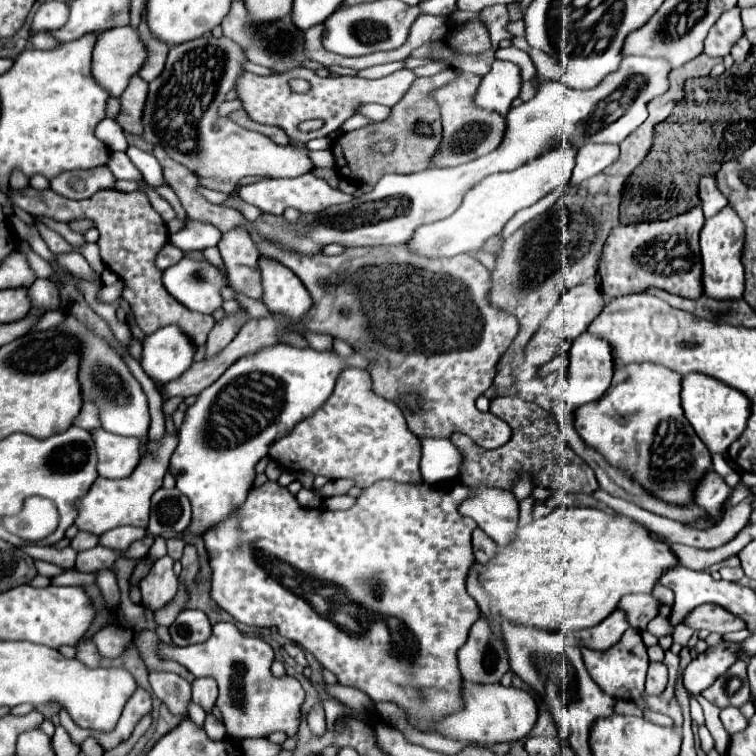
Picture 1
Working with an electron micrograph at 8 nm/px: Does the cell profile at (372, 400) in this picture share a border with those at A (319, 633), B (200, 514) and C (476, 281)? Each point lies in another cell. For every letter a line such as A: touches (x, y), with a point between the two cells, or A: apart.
A: touches (393, 480)
B: touches (319, 408)
C: touches (380, 394)

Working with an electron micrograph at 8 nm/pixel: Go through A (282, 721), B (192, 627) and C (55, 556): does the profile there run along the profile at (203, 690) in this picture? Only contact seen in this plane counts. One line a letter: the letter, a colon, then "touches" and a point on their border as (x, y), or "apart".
A: touches (216, 684)
B: apart
C: apart

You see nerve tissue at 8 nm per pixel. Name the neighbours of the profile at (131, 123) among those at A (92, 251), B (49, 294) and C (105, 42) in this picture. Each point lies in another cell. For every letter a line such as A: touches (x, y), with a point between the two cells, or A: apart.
A: apart
B: apart
C: touches (127, 84)

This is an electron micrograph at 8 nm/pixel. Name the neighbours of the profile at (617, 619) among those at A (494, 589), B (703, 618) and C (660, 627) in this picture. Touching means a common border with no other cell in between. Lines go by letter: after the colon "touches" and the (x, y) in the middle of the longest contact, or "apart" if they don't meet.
A: touches (595, 624)
B: apart
C: apart

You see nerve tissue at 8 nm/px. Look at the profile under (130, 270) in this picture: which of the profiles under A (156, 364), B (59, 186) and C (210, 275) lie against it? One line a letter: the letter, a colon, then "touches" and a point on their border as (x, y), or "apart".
A: touches (180, 330)
B: touches (79, 199)
C: touches (178, 300)

